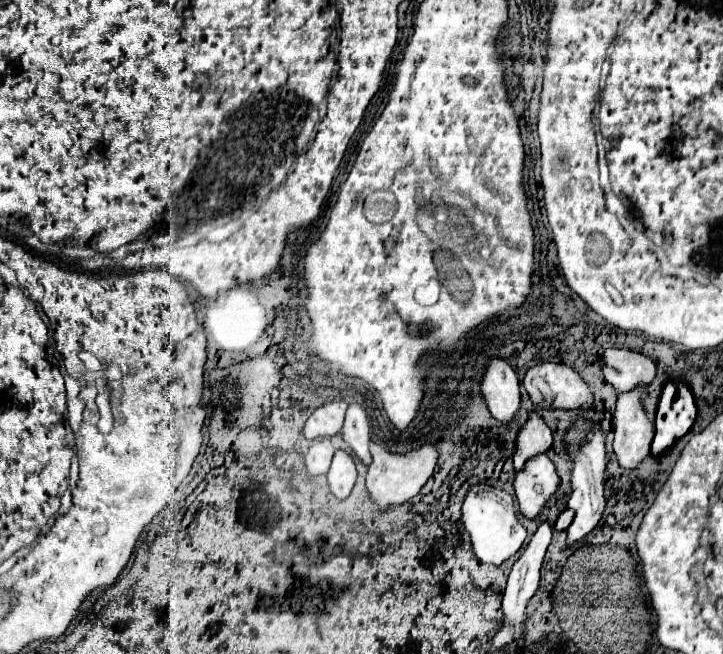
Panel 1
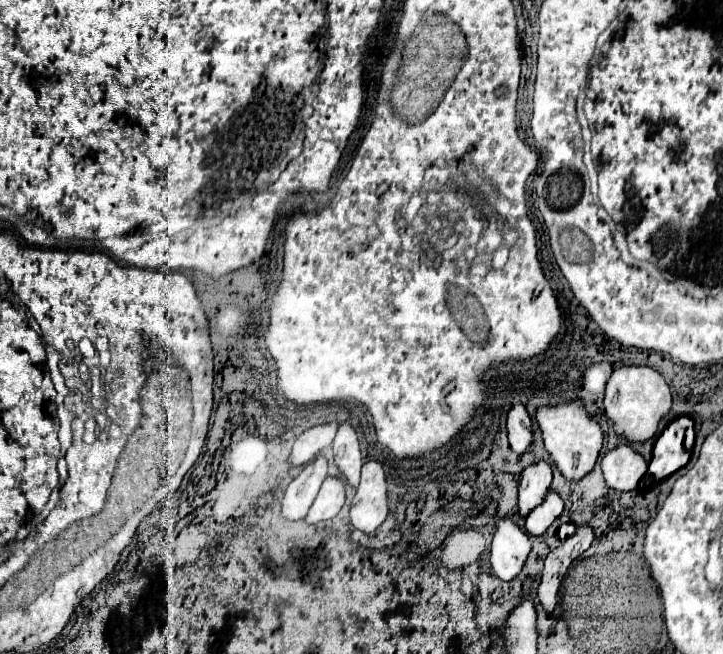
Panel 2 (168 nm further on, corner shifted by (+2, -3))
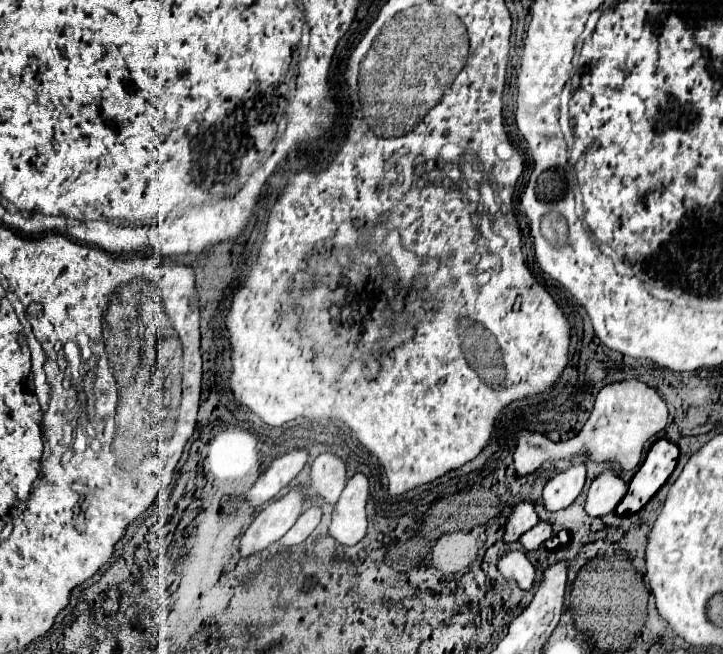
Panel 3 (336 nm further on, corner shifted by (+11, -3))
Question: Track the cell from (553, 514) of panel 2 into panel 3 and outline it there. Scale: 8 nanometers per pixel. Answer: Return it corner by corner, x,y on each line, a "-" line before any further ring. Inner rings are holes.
539,521
537,527
531,527
529,531
525,531
525,535
521,535
521,543
527,551
535,551
539,545
543,545
549,537
551,537
553,529
549,525
549,521

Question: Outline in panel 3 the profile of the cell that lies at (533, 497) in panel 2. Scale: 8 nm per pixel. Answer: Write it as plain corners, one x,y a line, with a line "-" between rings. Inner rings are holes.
531,499
519,501
507,517
503,541
505,543
517,541
521,537
521,533
525,533
533,525
537,525
537,521
539,521
539,517
537,517
537,511
535,511
535,501
531,501

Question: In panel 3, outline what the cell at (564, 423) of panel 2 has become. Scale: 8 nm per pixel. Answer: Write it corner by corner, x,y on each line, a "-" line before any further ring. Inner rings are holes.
585,463
571,465
569,469
553,475
543,489
543,501
549,511
557,511
569,507
575,497
581,493
585,483

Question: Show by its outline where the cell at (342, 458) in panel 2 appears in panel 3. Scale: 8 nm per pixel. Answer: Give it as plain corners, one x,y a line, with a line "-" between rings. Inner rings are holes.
323,451
311,467
311,481
309,481
309,495
319,495
327,503
337,503
341,491
347,483
347,467
345,461
331,451

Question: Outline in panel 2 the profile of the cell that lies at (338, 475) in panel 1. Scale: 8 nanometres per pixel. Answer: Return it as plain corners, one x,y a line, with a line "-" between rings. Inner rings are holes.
328,477
324,483
322,483
322,489
314,501
314,505
310,507
308,515
306,515
306,523
308,525
318,525
322,521
328,521
332,517
338,515
338,511
342,509
344,505
344,483
340,479
334,479
334,477

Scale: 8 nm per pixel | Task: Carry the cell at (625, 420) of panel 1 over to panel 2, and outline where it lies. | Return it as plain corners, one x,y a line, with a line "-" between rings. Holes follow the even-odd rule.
622,443
620,447
608,451
602,459
602,473
606,487
626,493
638,487
638,481
644,477
648,463
638,455
630,445

